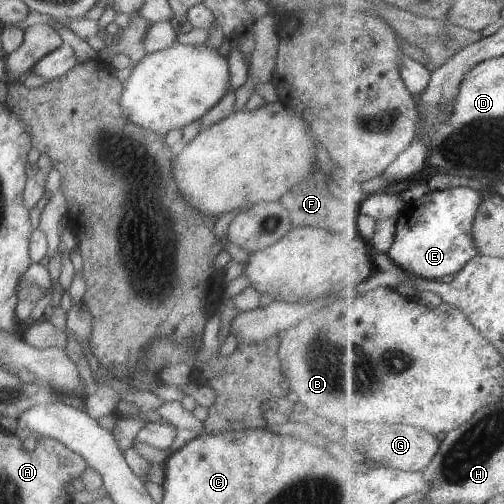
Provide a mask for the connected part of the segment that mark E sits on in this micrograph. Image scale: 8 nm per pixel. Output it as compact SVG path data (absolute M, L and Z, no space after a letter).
M459 186L429 191L420 199L407 204L397 218L395 243L388 256L405 272L423 279L437 281L448 275L456 276L481 254L475 243L474 225L484 198L485 192Z

